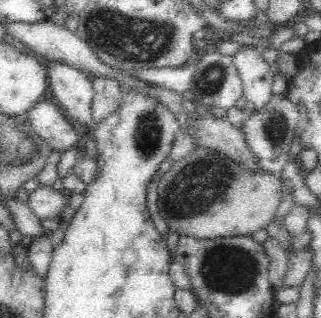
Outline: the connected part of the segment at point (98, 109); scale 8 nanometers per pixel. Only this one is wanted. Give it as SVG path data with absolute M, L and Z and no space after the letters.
M97 78L92 80L94 95L92 98L92 119L100 123L105 117L112 115L121 104L125 91L123 87L109 78Z

